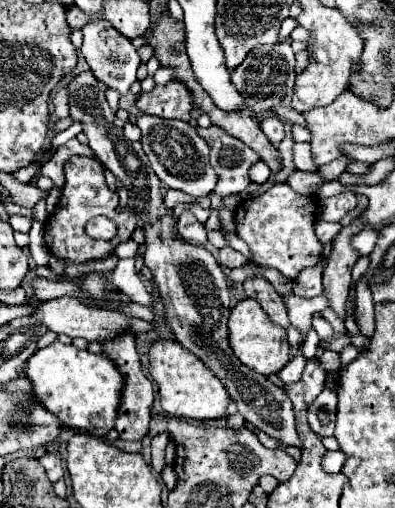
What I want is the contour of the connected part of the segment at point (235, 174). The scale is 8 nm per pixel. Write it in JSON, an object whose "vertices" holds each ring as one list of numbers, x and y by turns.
{"vertices":[[211,125,209,129,197,129,197,133,211,147,211,167,219,175,215,193,221,197,241,193,251,183,247,171,259,161,259,155,221,127]]}

